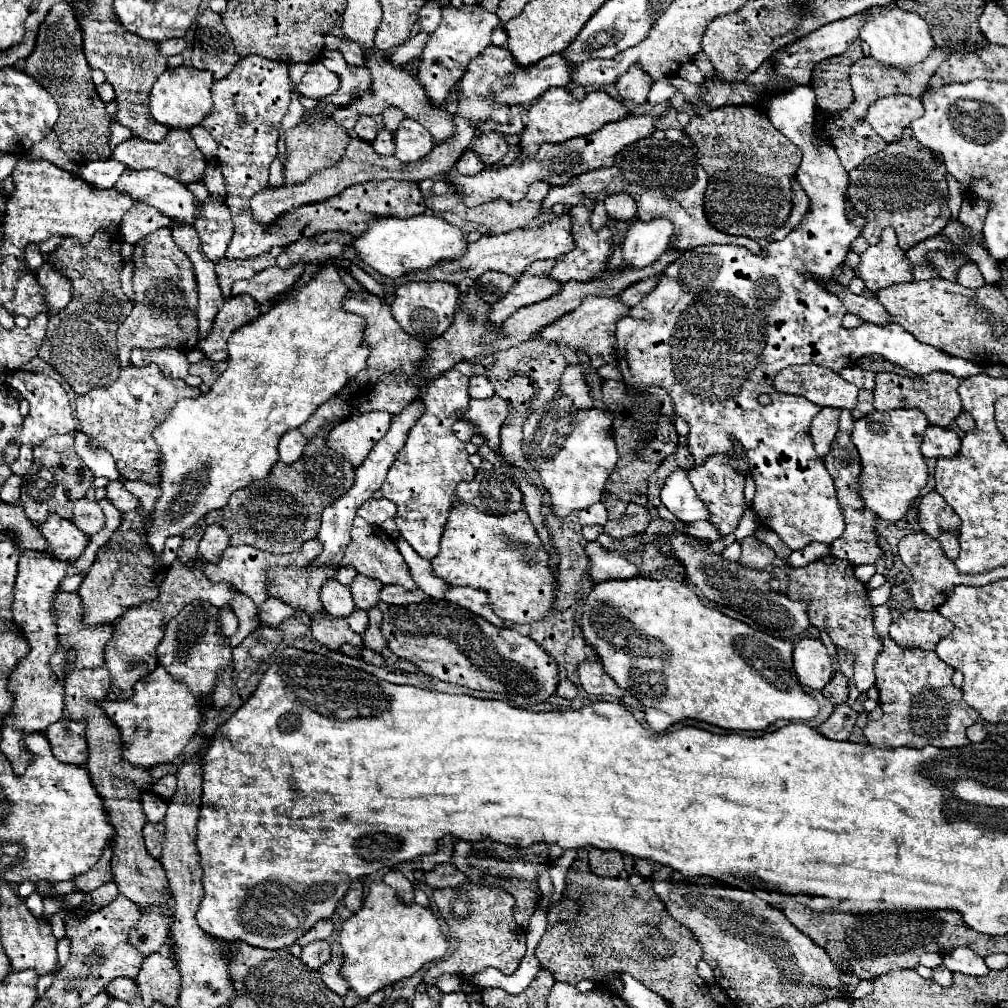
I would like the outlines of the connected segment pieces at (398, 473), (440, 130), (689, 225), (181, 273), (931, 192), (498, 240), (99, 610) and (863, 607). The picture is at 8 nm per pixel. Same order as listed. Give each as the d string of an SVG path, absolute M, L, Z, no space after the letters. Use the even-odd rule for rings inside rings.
M451 368L443 376L435 378L425 390L425 414L417 420L407 436L405 450L399 452L395 464L391 464L387 478L381 486L383 496L397 506L395 522L399 534L413 546L413 550L431 560L439 552L439 540L447 522L455 488L463 480L473 480L475 468L467 460L467 450L453 434L451 426L457 422L457 410L465 410L469 404L469 378Z
M363 48L365 54L365 68L369 68L371 72L371 88L369 92L361 94L359 98L355 98L351 104L335 108L335 112L331 112L347 130L351 130L357 122L359 116L375 116L381 114L387 106L397 106L403 110L405 116L415 116L415 120L419 120L433 136L435 144L441 144L445 140L449 140L455 134L455 122L453 122L453 112L457 110L457 102L443 102L443 104L435 104L431 100L427 100L427 92L423 88L423 84L413 78L403 66L395 66L387 54L379 48Z
M653 136L641 138L627 148L623 148L615 156L615 164L599 170L585 172L577 178L571 178L565 186L553 186L543 200L543 208L549 210L555 204L571 204L579 196L587 196L593 202L605 200L609 194L627 192L637 200L637 218L651 220L651 216L667 216L675 224L675 246L681 250L689 250L695 246L709 246L709 244L735 244L745 246L753 254L761 254L761 248L755 240L743 236L723 234L711 228L705 212L703 212L703 192L707 188L707 174L695 162L693 146L687 140L671 142L667 138L657 140Z
M159 228L147 234L133 250L133 288L137 294L135 306L117 330L117 350L121 366L129 364L133 348L175 348L187 354L197 348L197 278L193 264L185 252L179 250L171 236L171 228Z
M911 128L903 130L903 138L899 142L887 144L885 150L877 152L863 160L849 174L847 196L857 212L867 216L867 228L863 230L863 238L869 244L877 244L881 240L883 228L891 226L897 232L899 246L903 250L913 248L917 242L937 236L951 218L951 210L947 206L947 182L945 182L945 164L937 152L925 148L911 132Z
M561 214L537 228L531 230L511 230L499 236L483 236L477 242L469 244L463 260L459 264L439 264L439 268L431 272L415 272L411 276L413 280L443 280L443 282L453 282L459 284L461 280L475 280L487 270L497 270L505 272L509 276L521 276L533 262L537 260L547 260L547 258L559 258L567 252L571 252L571 218L567 214Z
M137 510L123 514L121 526L111 536L111 540L97 552L95 562L87 570L87 576L77 590L85 606L85 624L99 626L115 622L125 608L153 600L165 580L167 570L169 566L165 566L147 544L147 536L143 534L143 516Z
M827 556L803 568L791 568L787 574L789 574L787 596L791 600L807 602L807 614L811 626L821 628L827 622L833 644L857 656L855 686L861 694L867 694L867 690L875 686L873 664L877 654L883 650L883 642L873 626L873 604L869 602L867 588L853 576L853 566L847 564L847 560Z

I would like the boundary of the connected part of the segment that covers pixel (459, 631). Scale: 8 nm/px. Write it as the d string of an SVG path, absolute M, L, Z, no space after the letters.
M429 598L427 602L411 606L391 606L379 602L377 608L383 612L381 632L389 648L429 676L473 690L521 698L523 708L545 702L557 688L559 668L553 656L537 646L529 636L521 636L513 628L495 628L477 616L469 618L469 612L455 608L455 604L447 600L439 604Z

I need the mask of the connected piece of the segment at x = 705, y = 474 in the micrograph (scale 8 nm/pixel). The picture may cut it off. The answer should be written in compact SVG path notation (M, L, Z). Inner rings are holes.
M711 456L711 460L707 460L705 466L693 468L689 472L689 480L691 480L693 488L697 490L701 502L705 502L705 506L709 510L709 522L717 528L717 532L722 536L731 534L739 526L739 520L741 520L743 512L747 510L747 502L743 498L745 478L739 476L731 468L731 460L727 460L727 456Z

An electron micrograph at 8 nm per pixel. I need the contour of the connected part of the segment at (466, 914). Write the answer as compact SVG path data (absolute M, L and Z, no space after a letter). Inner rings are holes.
M465 882L459 888L435 890L433 900L441 910L445 928L453 930L451 936L457 940L457 948L443 960L437 960L425 972L425 984L431 986L433 978L441 974L459 974L467 980L471 974L489 966L501 970L503 974L517 970L521 958L525 956L525 930L513 920L513 894L505 892L503 888Z

